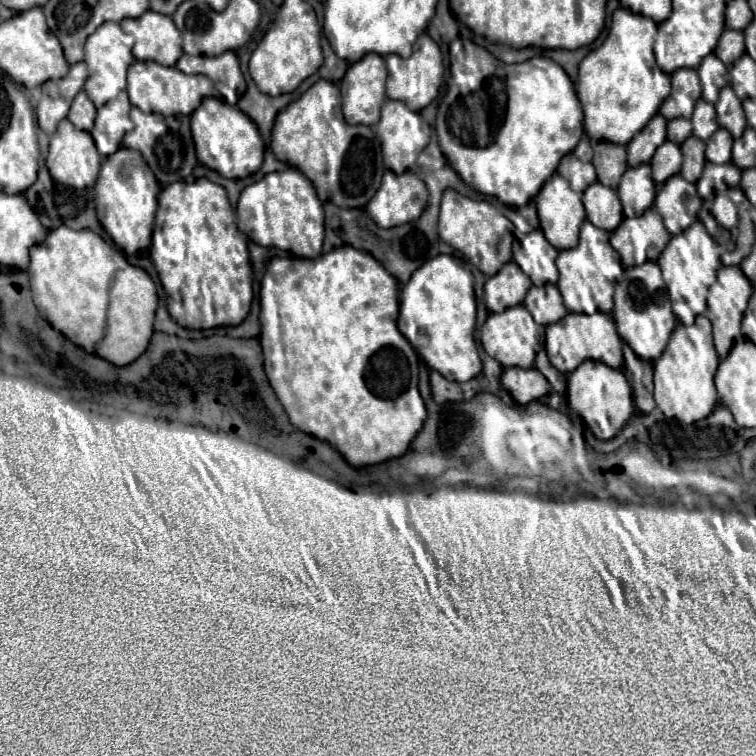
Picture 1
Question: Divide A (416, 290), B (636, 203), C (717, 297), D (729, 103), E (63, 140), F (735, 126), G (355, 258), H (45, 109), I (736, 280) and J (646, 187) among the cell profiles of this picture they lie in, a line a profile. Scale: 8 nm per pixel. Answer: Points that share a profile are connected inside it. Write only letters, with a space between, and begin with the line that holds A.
A
B J
C I
D F
E
G
H

